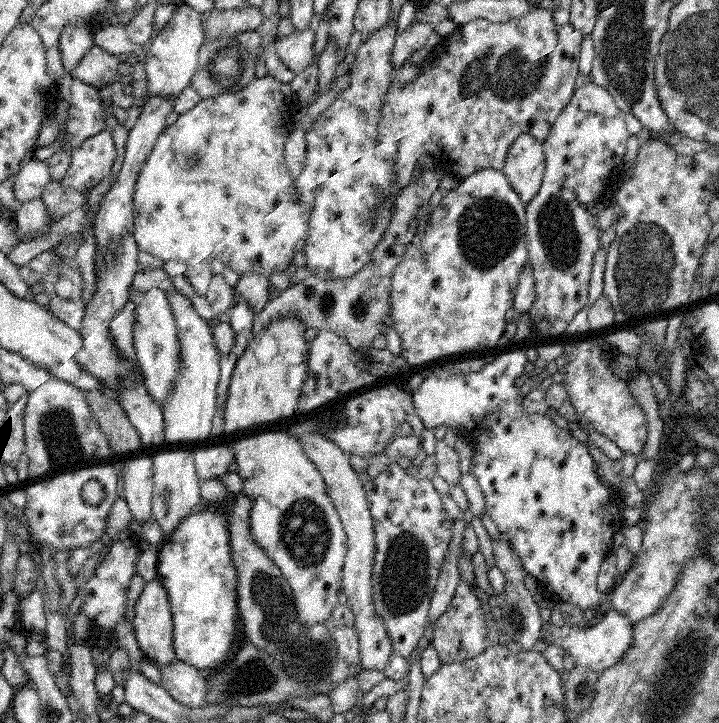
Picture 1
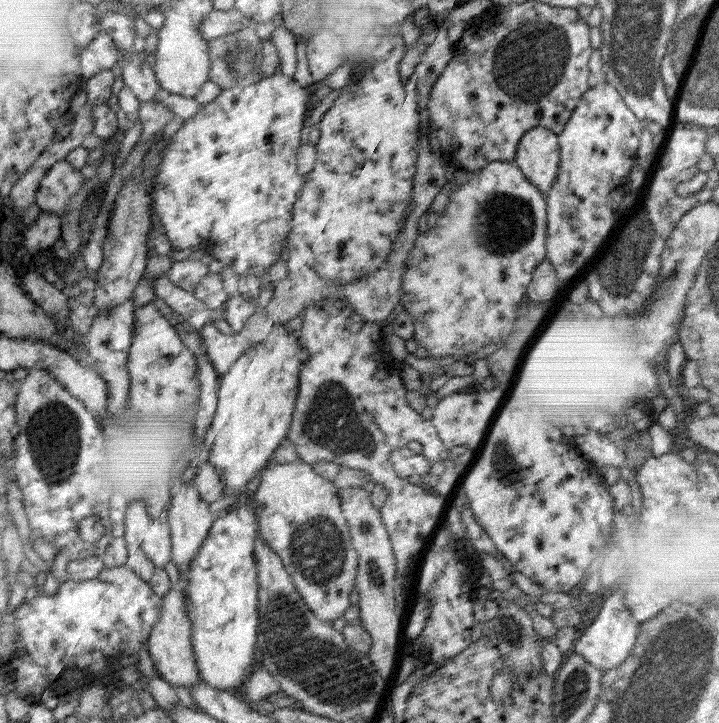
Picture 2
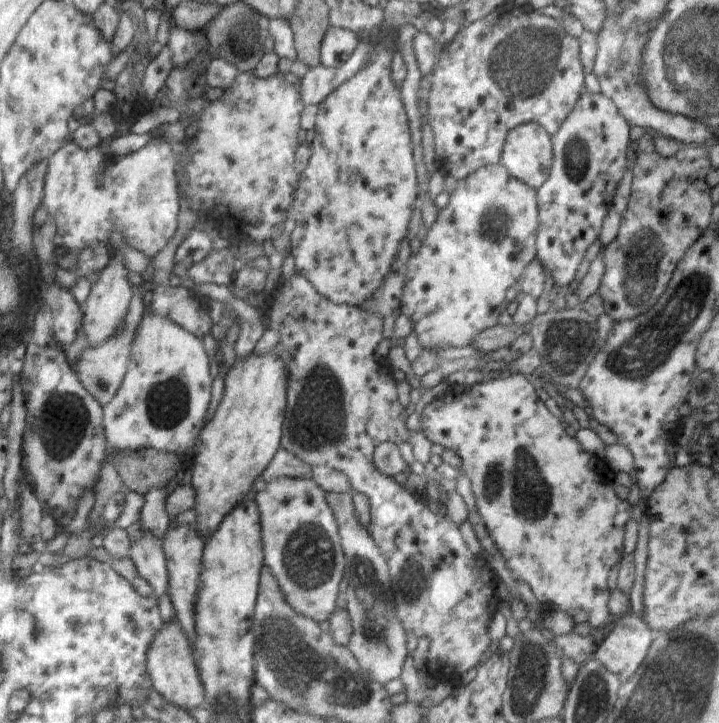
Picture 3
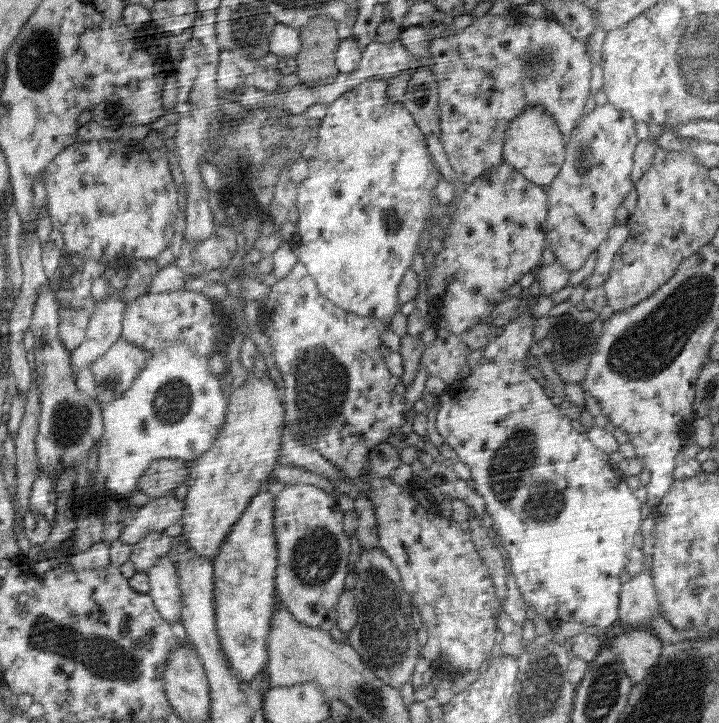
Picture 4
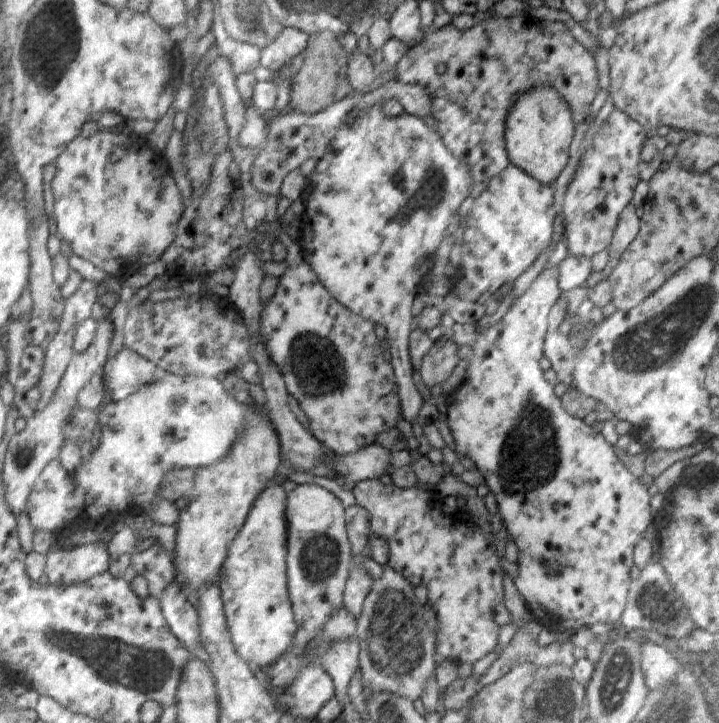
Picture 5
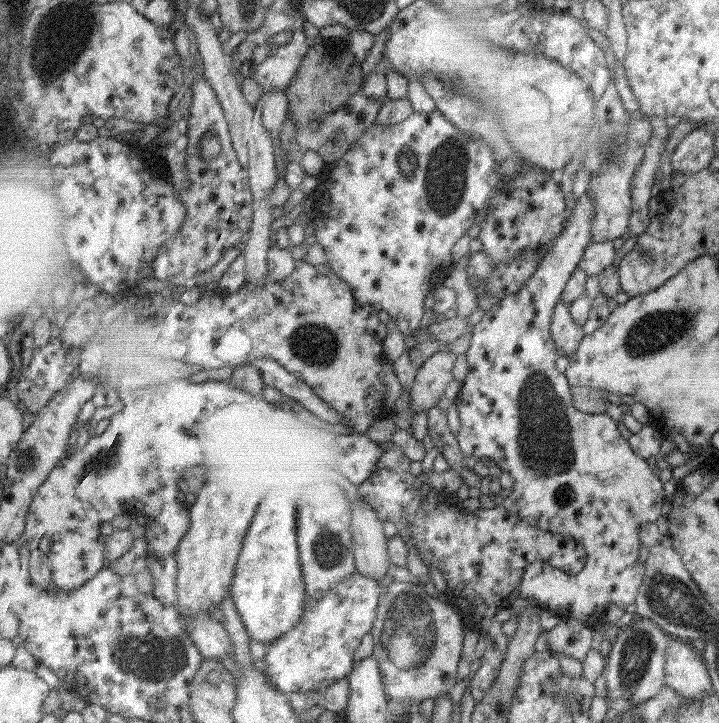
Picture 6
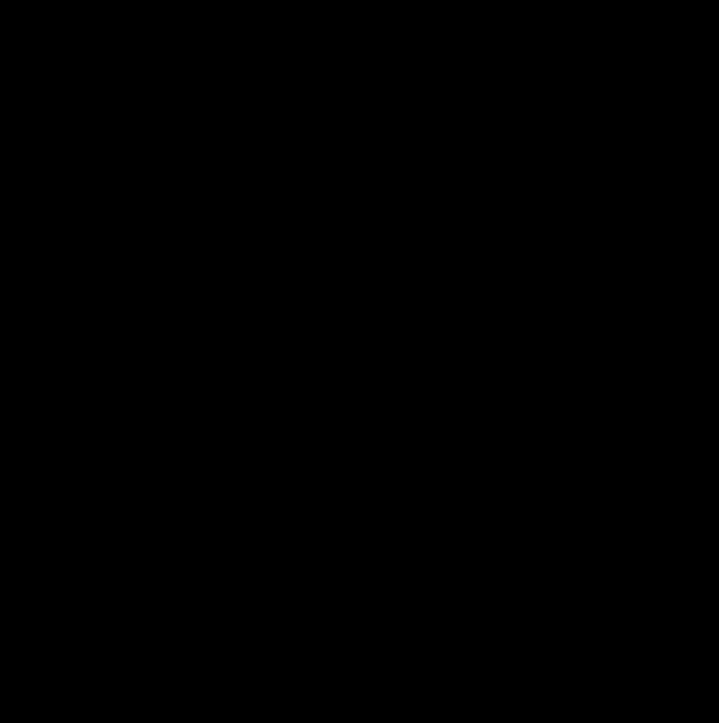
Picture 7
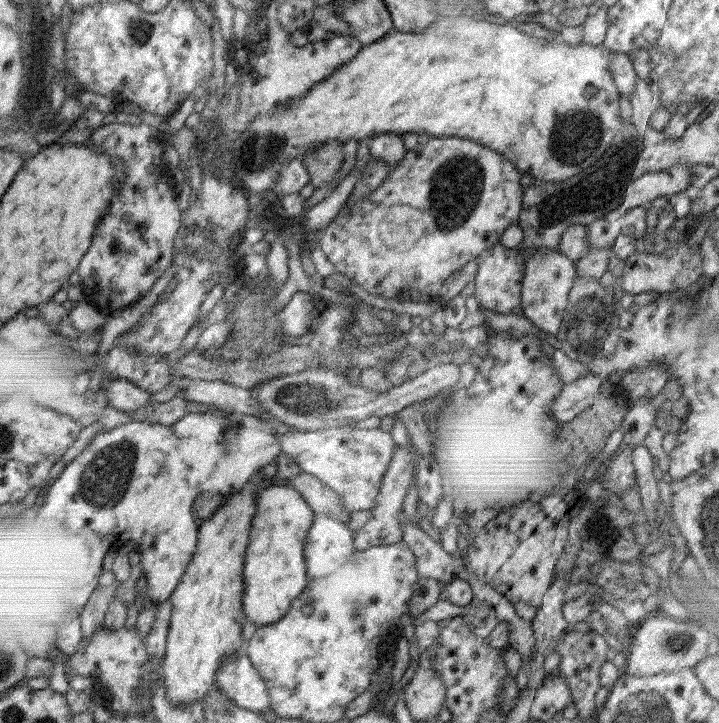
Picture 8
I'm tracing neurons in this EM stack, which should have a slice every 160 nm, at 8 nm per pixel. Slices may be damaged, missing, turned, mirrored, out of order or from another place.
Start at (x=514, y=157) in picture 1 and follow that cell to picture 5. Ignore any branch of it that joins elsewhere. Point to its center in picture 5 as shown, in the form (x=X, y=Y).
(x=540, y=130)

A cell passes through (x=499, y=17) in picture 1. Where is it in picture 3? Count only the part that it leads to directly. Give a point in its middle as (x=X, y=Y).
(x=591, y=10)

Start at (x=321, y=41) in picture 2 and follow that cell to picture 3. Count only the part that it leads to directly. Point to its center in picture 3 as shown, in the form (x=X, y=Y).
(x=338, y=45)

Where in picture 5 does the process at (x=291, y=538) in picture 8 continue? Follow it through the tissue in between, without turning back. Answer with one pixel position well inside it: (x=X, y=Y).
(x=253, y=583)

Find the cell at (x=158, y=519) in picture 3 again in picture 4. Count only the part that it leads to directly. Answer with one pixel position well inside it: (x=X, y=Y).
(x=155, y=546)

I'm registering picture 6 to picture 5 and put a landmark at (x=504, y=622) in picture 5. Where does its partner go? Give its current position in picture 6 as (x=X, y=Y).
(x=508, y=613)

